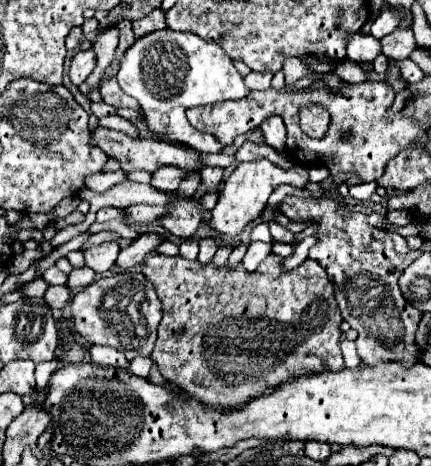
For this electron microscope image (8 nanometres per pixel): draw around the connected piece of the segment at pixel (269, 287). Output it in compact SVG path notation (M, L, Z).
M156 254L156 256L148 256L142 262L142 274L154 284L154 290L162 302L162 322L158 326L158 340L152 352L152 360L158 364L160 374L170 380L172 384L180 386L182 390L186 390L190 396L200 398L200 402L208 402L208 406L238 406L238 404L246 404L252 398L258 398L260 394L268 394L274 390L274 386L280 386L288 380L292 380L294 376L308 376L308 374L318 374L324 370L342 370L344 368L344 360L342 360L342 352L340 352L340 310L336 306L336 298L334 298L334 286L330 282L330 278L324 274L324 270L320 270L318 262L314 260L304 260L296 270L292 272L282 272L282 258L278 256L268 256L256 272L248 274L242 264L238 264L236 270L216 270L212 264L208 266L200 266L200 262L196 260L184 260L182 256L164 256L164 254Z

